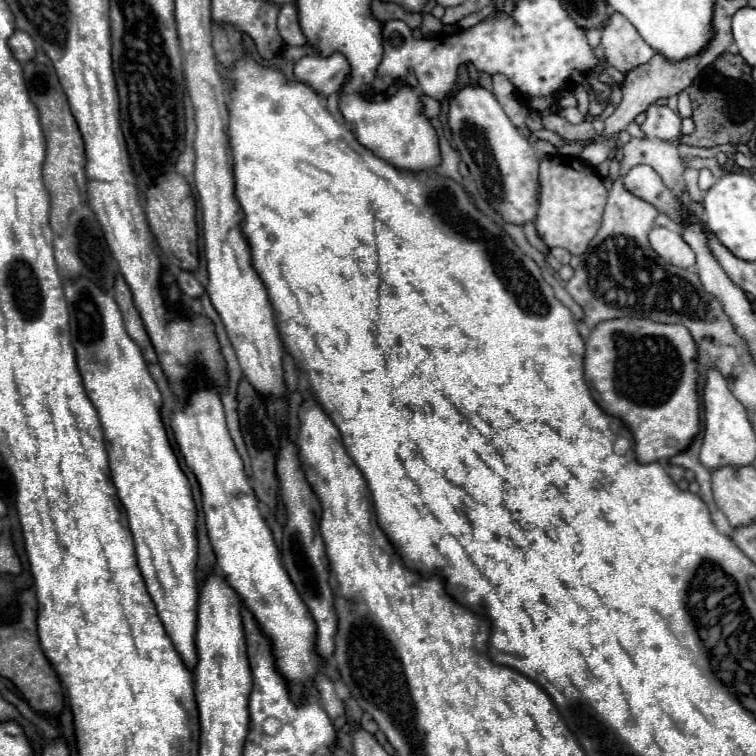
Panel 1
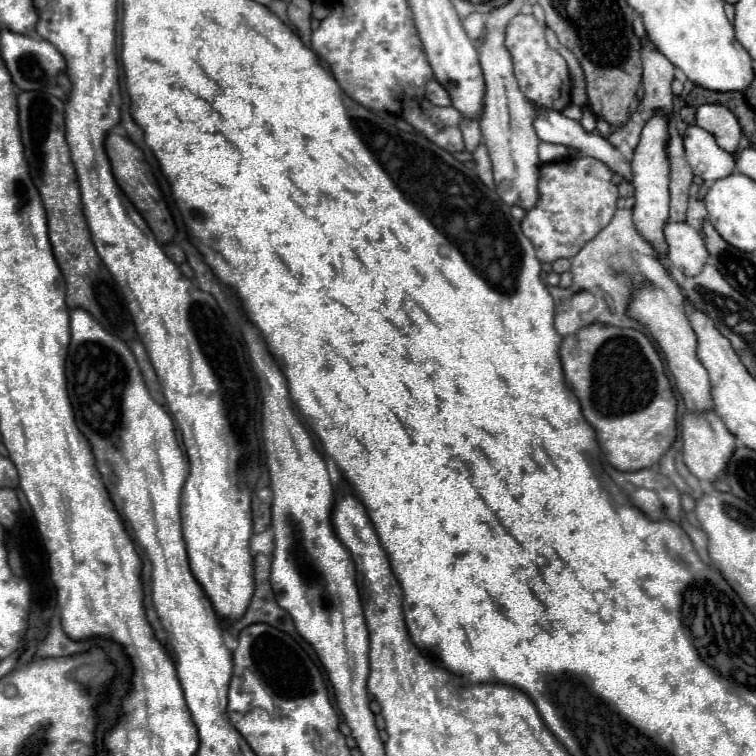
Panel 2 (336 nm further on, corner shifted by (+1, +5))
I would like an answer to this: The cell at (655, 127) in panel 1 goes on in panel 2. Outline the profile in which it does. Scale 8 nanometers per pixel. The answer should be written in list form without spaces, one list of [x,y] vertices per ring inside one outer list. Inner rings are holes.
[[[690,125],[686,129],[684,149],[694,175],[700,175],[704,181],[728,177],[736,167],[734,155],[722,151],[718,143],[714,143],[714,137],[710,133],[702,131],[696,125]]]

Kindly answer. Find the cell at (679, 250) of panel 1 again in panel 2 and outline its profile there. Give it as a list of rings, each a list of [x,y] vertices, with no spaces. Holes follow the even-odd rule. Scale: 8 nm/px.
[[[668,223],[664,227],[664,235],[672,265],[688,277],[698,275],[708,259],[708,251],[700,233],[688,223]]]

